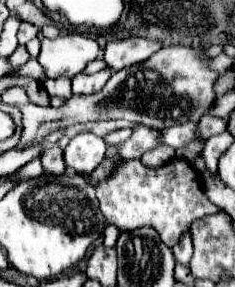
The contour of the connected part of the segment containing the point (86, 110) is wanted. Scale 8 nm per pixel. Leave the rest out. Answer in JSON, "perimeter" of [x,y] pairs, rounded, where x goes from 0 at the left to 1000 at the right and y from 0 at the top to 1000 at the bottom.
{"perimeter":[[[711,160],[660,181],[643,202],[626,202],[600,223],[523,237],[506,251],[481,251],[464,286],[430,321],[404,321],[387,334],[302,334],[260,376],[226,369],[149,369],[106,362],[89,369],[98,390],[98,474],[81,509],[183,481],[191,467],[277,446],[328,425],[379,425],[379,418],[481,418],[523,411],[557,425],[591,425],[643,446],[719,446],[779,425],[847,425],[855,404],[889,390],[889,376],[915,362],[915,286],[932,272],[923,251],[889,237],[881,195],[864,195],[864,167],[813,167],[813,160]]]}

